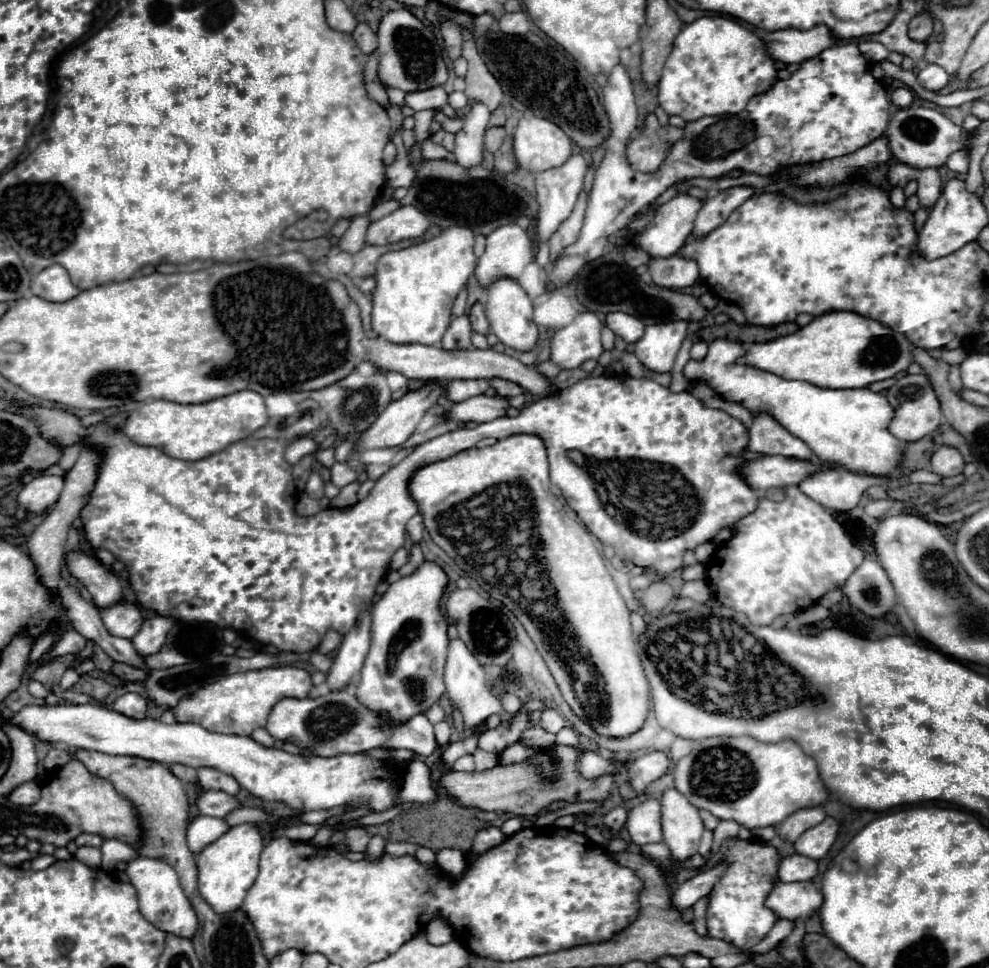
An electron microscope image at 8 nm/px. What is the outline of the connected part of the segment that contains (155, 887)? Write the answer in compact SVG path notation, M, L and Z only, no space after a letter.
M136 857L136 859L128 861L126 875L138 891L140 911L142 911L144 919L148 919L152 925L156 925L162 931L192 939L194 927L198 927L198 919L194 915L194 909L190 907L190 901L186 899L186 895L180 887L176 871L166 861L150 859L150 857Z

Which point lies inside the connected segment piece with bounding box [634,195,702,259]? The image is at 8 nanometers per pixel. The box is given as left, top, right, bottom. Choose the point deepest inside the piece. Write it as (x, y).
(662, 237)

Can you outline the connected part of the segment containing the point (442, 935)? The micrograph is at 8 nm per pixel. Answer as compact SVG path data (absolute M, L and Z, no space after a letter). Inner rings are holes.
M436 915L432 919L432 923L434 923L434 929L428 927L428 931L426 931L428 933L428 941L432 945L444 945L444 943L448 943L448 941L454 939L454 931L452 931L450 923L446 923L440 915Z

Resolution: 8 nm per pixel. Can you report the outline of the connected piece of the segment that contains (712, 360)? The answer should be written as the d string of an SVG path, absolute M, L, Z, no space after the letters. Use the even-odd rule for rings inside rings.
M718 339L718 341L710 343L710 349L708 349L708 355L704 361L690 359L686 363L684 375L690 381L708 383L726 401L742 403L750 411L758 411L758 407L766 407L766 411L770 411L770 415L774 415L774 419L778 419L778 423L782 423L782 427L786 427L792 435L798 435L798 439L802 439L814 451L814 455L824 463L848 467L854 471L864 471L870 475L888 475L888 473L896 471L896 467L900 463L900 449L898 449L900 441L894 439L894 435L890 435L890 431L888 431L888 423L894 417L894 409L890 407L888 399L882 393L874 393L866 387L846 391L846 389L820 389L806 381L788 381L774 373L766 373L766 371L758 371L754 367L742 367L742 365L734 363L734 359L738 359L738 355L742 355L742 351L746 351L746 347L742 343Z

